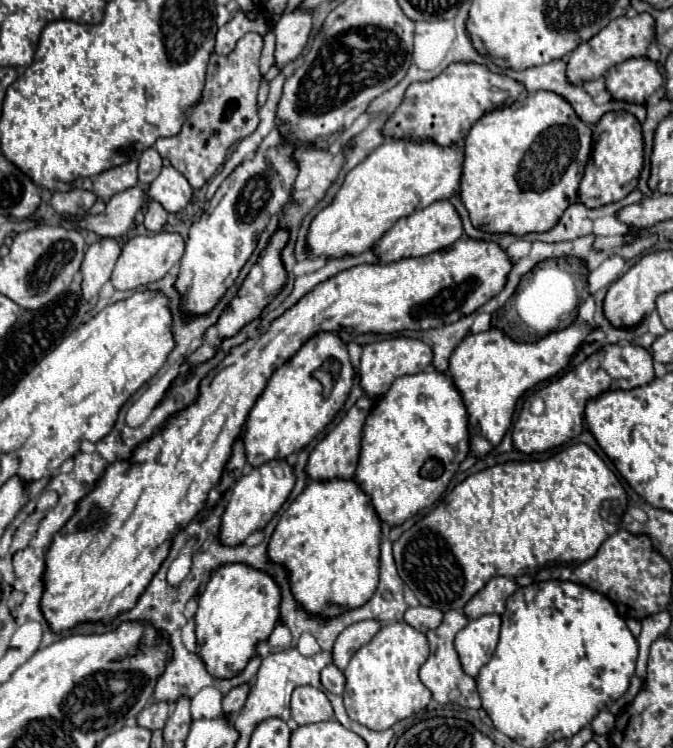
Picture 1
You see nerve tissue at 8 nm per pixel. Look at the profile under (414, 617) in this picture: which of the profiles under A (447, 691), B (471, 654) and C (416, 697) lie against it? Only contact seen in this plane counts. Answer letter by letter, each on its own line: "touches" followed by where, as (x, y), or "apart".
A: touches (438, 626)
B: apart
C: touches (414, 627)

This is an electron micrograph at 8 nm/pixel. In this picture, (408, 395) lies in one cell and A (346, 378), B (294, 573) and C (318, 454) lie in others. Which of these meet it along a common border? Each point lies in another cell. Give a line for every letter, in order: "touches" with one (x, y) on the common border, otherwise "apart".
A: apart
B: touches (369, 500)
C: touches (360, 438)

